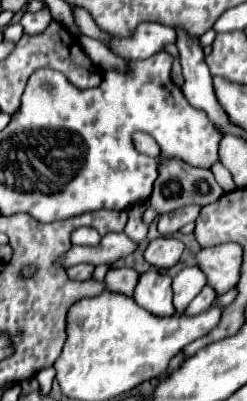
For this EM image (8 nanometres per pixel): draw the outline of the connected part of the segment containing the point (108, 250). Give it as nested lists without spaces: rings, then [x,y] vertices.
[[[108,233],[102,237],[100,245],[96,245],[96,247],[72,247],[60,259],[60,263],[66,269],[72,265],[78,265],[78,263],[92,263],[92,265],[116,263],[118,259],[130,255],[134,249],[136,249],[136,245],[124,233]]]

